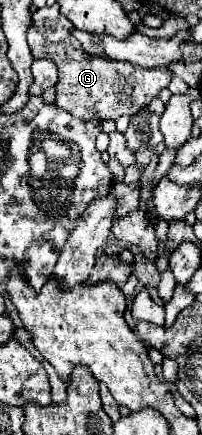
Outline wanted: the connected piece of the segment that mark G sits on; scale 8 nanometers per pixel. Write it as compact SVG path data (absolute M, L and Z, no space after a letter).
M33 24L27 30L27 40L33 58L47 58L57 64L59 80L55 86L55 104L77 116L79 120L117 120L119 116L133 116L141 108L145 108L163 88L167 88L171 80L169 68L147 70L131 66L129 62L111 60L107 56L91 56L73 36L57 44L45 42L43 36L33 28Z

